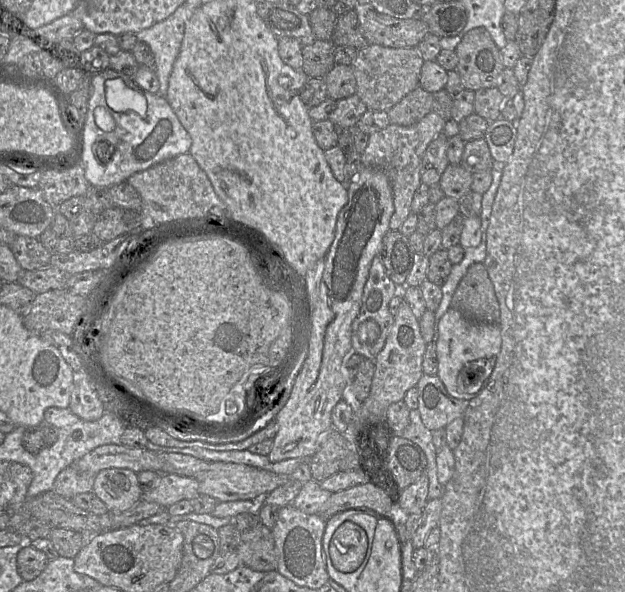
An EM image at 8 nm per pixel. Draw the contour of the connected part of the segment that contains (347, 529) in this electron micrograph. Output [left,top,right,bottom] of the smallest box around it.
[329,521,368,573]

